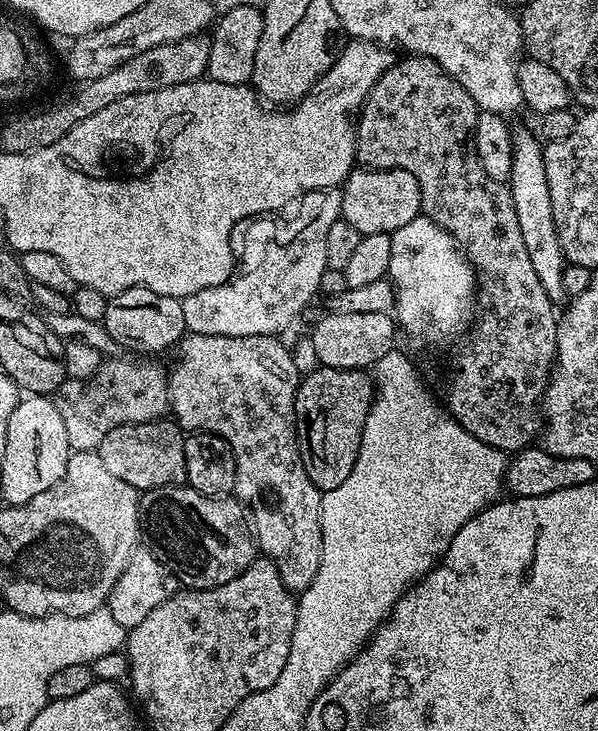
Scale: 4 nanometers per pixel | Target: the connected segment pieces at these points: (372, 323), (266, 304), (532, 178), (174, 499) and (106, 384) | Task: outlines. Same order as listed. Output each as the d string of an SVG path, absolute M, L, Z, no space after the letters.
M328 312L310 332L319 363L326 368L371 369L387 352L397 347L398 324L389 314L346 314Z
M325 188L322 192L308 192L300 197L296 213L289 218L285 224L275 224L272 218L256 218L247 225L248 233L244 236L244 249L239 249L238 263L235 265L232 277L218 286L210 286L206 290L198 290L198 294L190 294L180 300L182 306L182 318L186 318L186 329L191 334L206 334L207 336L229 336L230 338L246 338L247 336L276 336L280 331L291 322L292 319L299 317L303 313L306 305L313 303L320 292L322 274L327 270L326 262L326 234L330 234L330 226L341 219L340 207L342 206L342 191L340 188Z
M528 132L511 133L512 165L510 178L506 181L510 198L514 198L514 214L518 214L518 227L522 230L522 242L530 253L530 262L538 273L546 294L553 302L565 299L562 286L565 258L558 242L558 232L554 226L554 208L550 206L550 182L546 182L546 162L541 141Z
M166 484L163 488L149 488L140 497L140 523L143 535L148 536L147 551L158 563L174 573L185 589L222 586L242 575L257 559L258 545L250 527L245 505L231 495L207 496L184 484Z
M108 358L101 363L98 374L85 380L67 379L54 393L72 452L99 449L102 438L106 438L106 434L117 426L145 424L169 415L168 372L165 369L160 369L156 364L147 364L144 358L112 359L116 358Z

